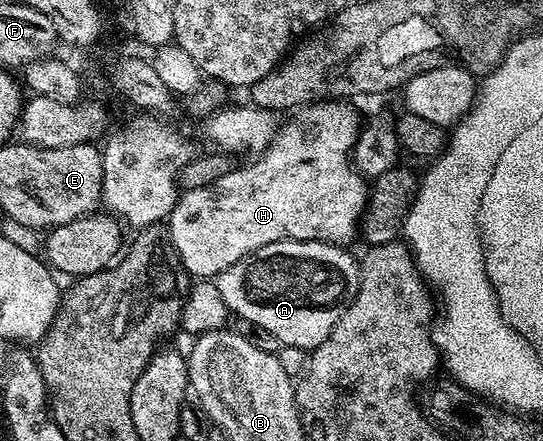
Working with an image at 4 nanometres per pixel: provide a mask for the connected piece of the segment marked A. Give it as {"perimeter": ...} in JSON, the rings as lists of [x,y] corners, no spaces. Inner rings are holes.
{"perimeter":[[[284,239],[283,241],[275,241],[271,245],[263,245],[263,249],[255,249],[249,255],[245,255],[239,261],[235,261],[235,265],[231,265],[221,275],[216,276],[215,282],[219,293],[223,293],[223,301],[229,306],[230,312],[234,316],[237,315],[241,319],[246,319],[249,325],[267,329],[272,336],[277,337],[282,348],[298,347],[304,353],[312,352],[314,347],[323,345],[323,341],[327,341],[327,337],[331,333],[331,329],[339,321],[339,317],[343,317],[343,313],[351,305],[351,301],[355,297],[355,293],[359,289],[359,281],[361,280],[360,262],[346,249],[344,246],[335,243],[320,243],[319,241],[307,241],[306,239]]]}

